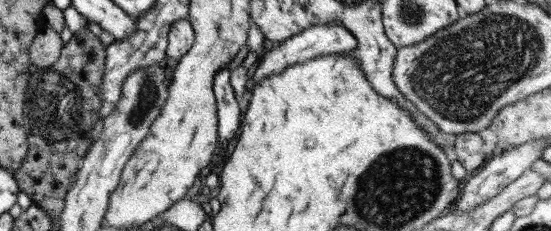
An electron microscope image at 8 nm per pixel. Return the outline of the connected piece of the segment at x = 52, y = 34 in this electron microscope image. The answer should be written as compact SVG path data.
M44 28L33 37L28 48L30 63L37 68L51 66L64 49L59 33L52 28Z

